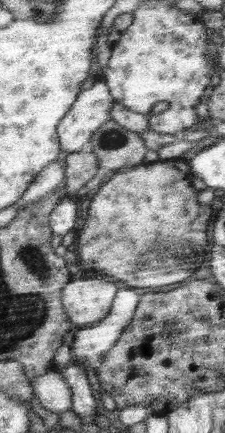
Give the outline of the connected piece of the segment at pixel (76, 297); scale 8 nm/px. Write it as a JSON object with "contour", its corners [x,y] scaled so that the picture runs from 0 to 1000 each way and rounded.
{"contour":[[[467,635],[324,644],[280,670],[280,709],[316,746],[387,753],[489,723],[524,672],[511,644]]]}

